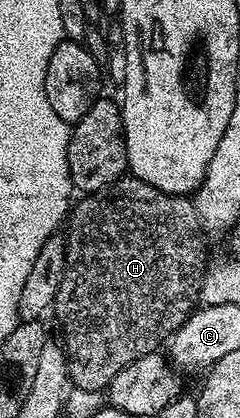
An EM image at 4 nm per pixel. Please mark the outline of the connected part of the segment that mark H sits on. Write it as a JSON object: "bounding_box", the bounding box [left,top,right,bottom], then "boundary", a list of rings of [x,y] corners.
{"bounding_box":[52,176,208,391],"boundary":[[[123,176],[118,178],[111,186],[106,186],[103,190],[98,190],[95,194],[88,194],[79,197],[76,205],[68,215],[68,227],[70,231],[65,231],[66,241],[66,267],[64,268],[63,280],[60,283],[59,291],[56,292],[52,314],[58,317],[58,322],[62,325],[61,337],[64,339],[64,349],[66,359],[70,361],[70,380],[77,389],[105,391],[111,380],[118,372],[127,368],[134,360],[139,360],[145,354],[150,354],[159,349],[179,330],[190,317],[198,302],[198,290],[202,286],[202,278],[206,275],[208,261],[206,262],[206,238],[204,227],[193,201],[189,197],[180,194],[169,194],[144,180],[133,176]]]}

